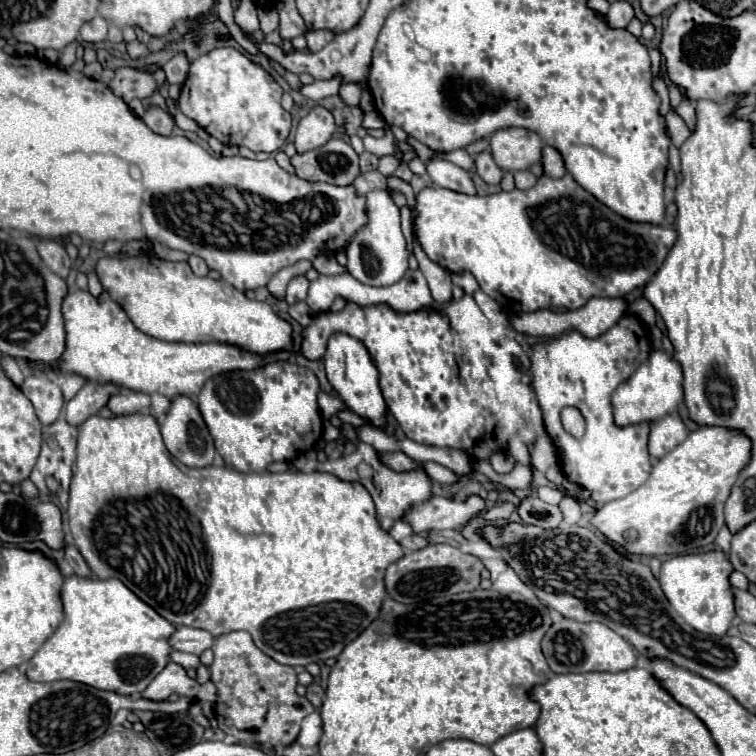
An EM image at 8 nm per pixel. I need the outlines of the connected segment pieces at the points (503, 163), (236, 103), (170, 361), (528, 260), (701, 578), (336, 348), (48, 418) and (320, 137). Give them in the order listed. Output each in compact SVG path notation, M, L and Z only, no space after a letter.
M525 128L497 130L489 138L493 160L501 170L527 170L541 160L541 138Z
M225 46L225 48L215 48L207 54L199 56L195 62L191 62L189 76L179 94L179 108L185 116L193 118L211 136L223 140L225 144L247 146L253 152L271 154L283 146L292 127L291 114L287 110L283 110L283 106L279 102L281 96L283 96L283 88L275 82L275 78L261 64L255 64L237 48Z
M87 290L69 292L63 298L63 320L65 320L65 352L61 358L47 366L45 362L25 362L31 372L57 372L57 374L77 374L89 382L107 384L113 382L121 388L143 394L163 394L167 398L179 394L199 394L205 380L229 372L229 370L253 370L261 364L289 358L289 352L277 352L269 356L255 356L251 352L239 350L235 346L207 342L207 344L183 344L183 342L163 342L145 332L137 330L129 320L121 304L113 302L103 290L101 296L93 296Z
M565 174L563 178L555 180L555 178L549 178L549 176L541 176L537 180L537 184L529 190L511 190L511 192L497 192L497 194L487 194L487 196L469 196L469 194L459 194L459 192L453 192L453 190L447 190L447 188L423 188L419 194L417 194L417 218L415 218L415 226L413 226L413 232L417 236L417 240L421 242L425 254L437 262L441 268L445 268L447 272L471 272L481 290L485 294L489 294L493 300L497 300L501 304L501 308L507 308L507 312L515 314L515 312L535 312L535 310L541 310L541 308L567 308L567 310L575 310L575 308L581 308L589 298L595 296L603 296L603 298L621 298L625 294L631 294L633 290L645 286L649 282L649 278L655 274L655 270L659 270L659 266L663 264L667 252L671 250L671 246L675 244L677 240L677 232L675 228L671 226L661 226L661 224L647 224L647 222L631 222L619 214L615 214L613 210L609 210L605 204L601 204L595 196L591 196L587 190L583 190L575 180L573 176Z
M711 550L703 554L687 554L687 556L673 556L661 566L659 582L661 588L677 610L677 614L699 632L709 636L723 636L731 620L735 618L735 596L729 584L729 576L733 572L731 562L727 560L723 550Z
M337 332L337 334L331 334L323 360L325 360L325 370L327 370L327 378L329 378L331 386L343 398L343 402L349 406L349 410L367 418L375 428L383 428L387 408L385 408L383 396L381 396L381 388L379 388L379 372L371 360L367 348L357 338Z
M31 374L21 384L21 392L31 400L43 426L53 424L63 410L63 392L47 374Z
M313 106L307 116L299 120L295 132L295 146L297 152L307 152L309 148L319 148L335 134L335 120L333 114L323 106Z

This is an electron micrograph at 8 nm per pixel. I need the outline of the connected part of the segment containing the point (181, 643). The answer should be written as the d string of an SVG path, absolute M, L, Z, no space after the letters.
M177 626L175 634L171 636L169 644L175 648L175 650L181 650L181 652L189 652L189 654L201 654L205 652L207 648L211 648L215 644L215 638L207 632L207 630L201 630L201 628L189 628L189 626Z

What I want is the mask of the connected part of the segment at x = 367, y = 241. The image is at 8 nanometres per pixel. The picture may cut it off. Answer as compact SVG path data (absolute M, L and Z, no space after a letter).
M373 190L367 194L369 224L353 238L347 248L347 272L369 286L391 286L407 272L407 240L399 224L399 208L395 206L389 190Z

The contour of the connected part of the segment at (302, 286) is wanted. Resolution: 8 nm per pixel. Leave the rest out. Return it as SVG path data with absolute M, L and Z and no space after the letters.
M297 276L295 280L291 280L287 284L287 290L285 290L285 302L287 304L295 304L299 300L305 300L307 298L307 288L309 288L309 280L305 276Z

